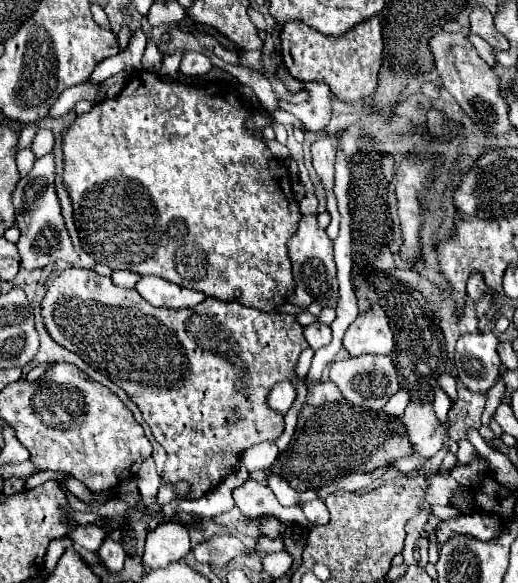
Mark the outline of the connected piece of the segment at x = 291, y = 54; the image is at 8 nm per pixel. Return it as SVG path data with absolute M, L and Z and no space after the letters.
M373 16L341 36L325 36L299 20L291 20L281 30L281 56L289 74L297 80L327 82L331 92L343 102L367 98L377 88L377 74L383 64L381 20Z

